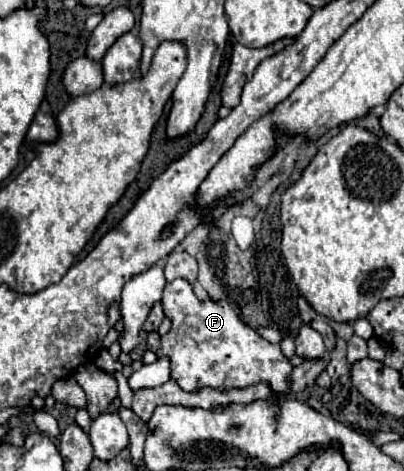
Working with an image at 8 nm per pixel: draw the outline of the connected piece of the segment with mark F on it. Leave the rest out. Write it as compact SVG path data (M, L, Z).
M184 279L166 283L162 295L164 315L172 321L172 329L162 337L162 345L156 351L158 359L170 359L170 377L188 393L192 389L212 387L220 391L246 389L248 385L266 383L272 391L270 403L280 405L290 393L290 373L294 365L282 355L278 343L266 341L250 325L242 321L240 309L224 299L200 301L192 285Z

